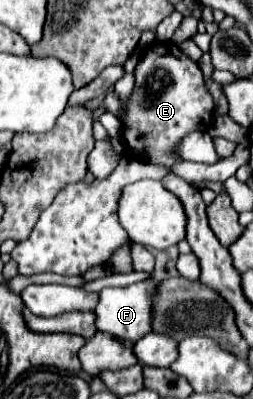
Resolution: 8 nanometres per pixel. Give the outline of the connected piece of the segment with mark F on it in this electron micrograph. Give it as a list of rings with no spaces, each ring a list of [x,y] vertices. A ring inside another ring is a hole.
[[[149,278],[143,282],[131,284],[127,288],[103,288],[101,300],[95,308],[97,330],[109,332],[121,340],[131,340],[131,342],[137,342],[145,334],[149,334],[153,324],[153,294],[157,294],[157,286],[159,282]]]

